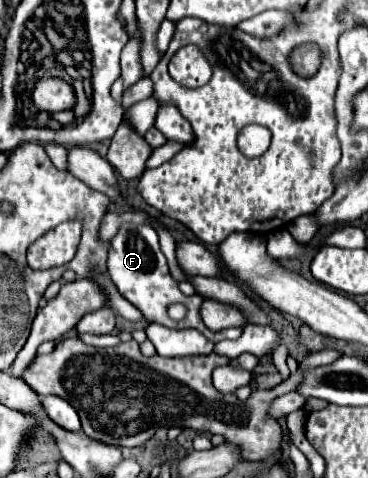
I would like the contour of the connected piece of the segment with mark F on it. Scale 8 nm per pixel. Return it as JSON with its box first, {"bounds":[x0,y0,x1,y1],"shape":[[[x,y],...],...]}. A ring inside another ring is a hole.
{"bounds":[107,223,243,343],"shape":[[[123,223],[117,231],[117,235],[109,241],[109,251],[107,251],[107,273],[111,277],[111,281],[115,283],[115,287],[119,289],[119,293],[133,303],[143,317],[149,323],[159,323],[171,329],[187,329],[193,327],[197,331],[201,331],[207,339],[211,339],[213,343],[219,343],[223,339],[237,339],[243,331],[241,327],[229,327],[229,329],[221,329],[221,331],[209,331],[205,327],[205,323],[201,321],[199,315],[199,305],[201,305],[201,295],[193,295],[193,297],[185,297],[179,287],[177,281],[171,277],[169,273],[169,265],[165,255],[159,249],[159,237],[155,233],[153,227],[149,225],[135,225],[135,223]],[[173,303],[183,303],[187,307],[187,315],[181,321],[173,321],[167,313],[169,305]]]}

